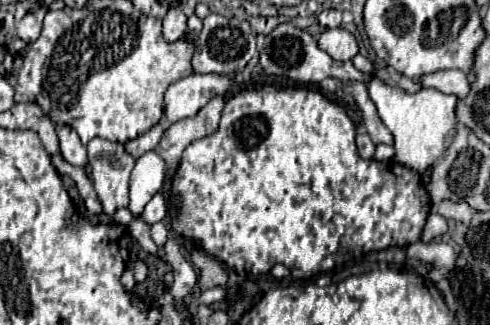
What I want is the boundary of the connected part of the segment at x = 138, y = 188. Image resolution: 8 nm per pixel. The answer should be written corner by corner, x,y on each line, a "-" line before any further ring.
148,151
136,161
136,167
130,177
130,205
128,205
134,217
138,217
144,211
146,203
152,199
152,195
160,191
164,183
164,173
166,165
156,151

